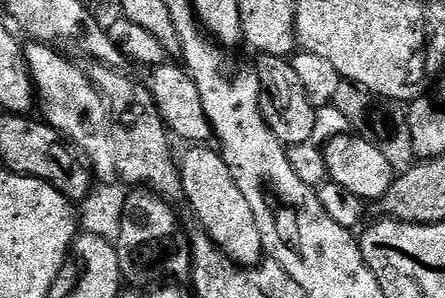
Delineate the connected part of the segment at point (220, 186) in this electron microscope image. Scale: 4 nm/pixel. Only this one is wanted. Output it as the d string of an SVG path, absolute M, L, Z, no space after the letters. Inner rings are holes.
M193 145L188 150L189 152L179 159L181 190L183 199L193 206L193 211L201 222L200 230L212 239L213 244L219 247L228 259L232 259L234 263L245 269L256 268L263 259L259 225L255 225L255 213L251 213L251 204L247 202L247 197L243 197L239 185L235 185L235 177L231 177L231 169L227 169L227 161L223 161L220 150L209 145Z

